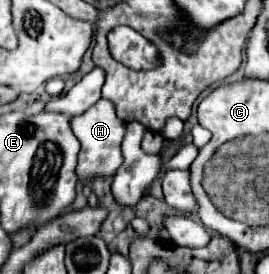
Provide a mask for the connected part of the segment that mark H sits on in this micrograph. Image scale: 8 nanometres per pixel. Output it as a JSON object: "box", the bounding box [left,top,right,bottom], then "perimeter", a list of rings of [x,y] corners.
{"box":[70,99,126,181],"perimeter":[[[100,99],[84,115],[72,117],[70,125],[72,125],[74,135],[78,137],[78,141],[82,145],[80,153],[78,153],[76,175],[82,181],[90,181],[90,179],[98,179],[98,177],[102,177],[102,179],[114,177],[118,167],[124,161],[122,151],[120,151],[120,143],[122,143],[124,131],[126,131],[126,123],[122,123],[122,119],[118,119],[114,103],[110,103],[108,99]]]}

